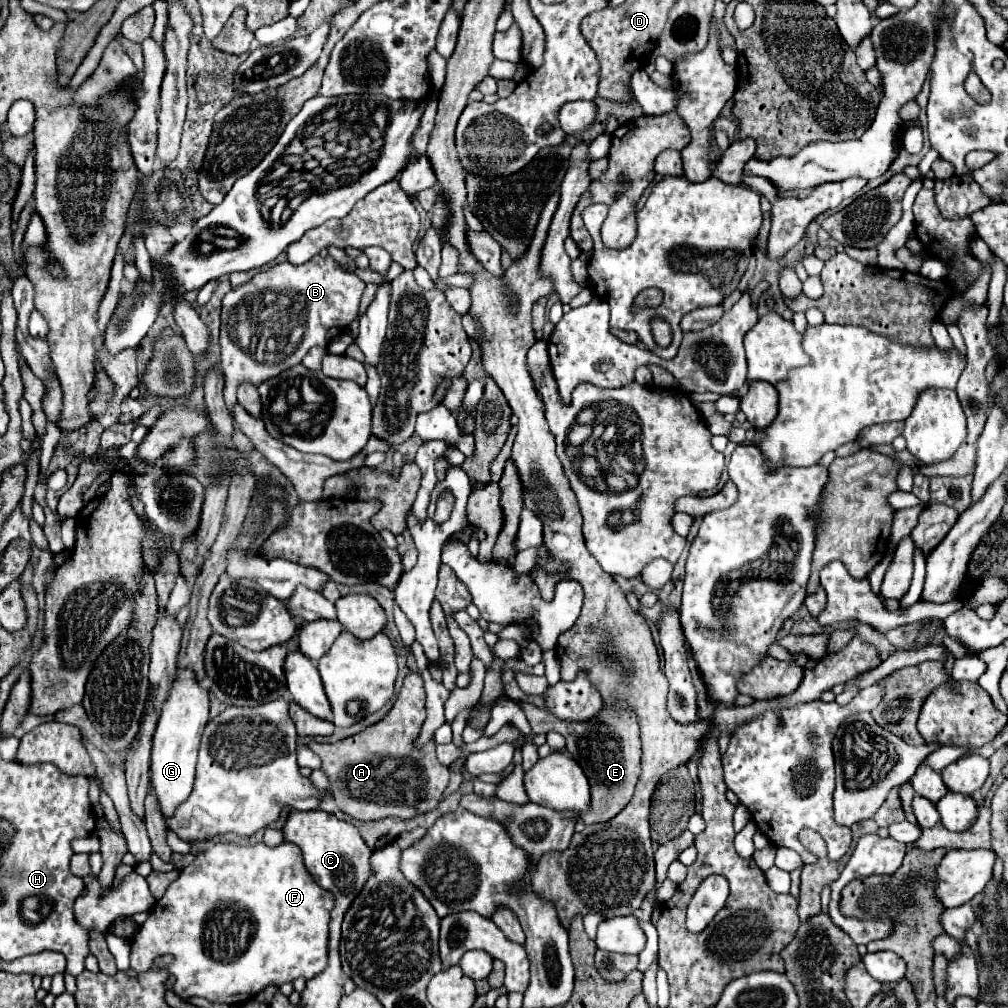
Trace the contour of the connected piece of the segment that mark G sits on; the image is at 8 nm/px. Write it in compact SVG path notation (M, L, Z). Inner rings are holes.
M183 669L175 675L175 683L161 709L161 717L153 735L153 749L151 749L151 787L155 791L159 811L163 819L171 819L175 809L187 801L193 789L195 779L195 763L199 753L199 743L203 729L209 717L209 695L201 689L195 681L193 671Z

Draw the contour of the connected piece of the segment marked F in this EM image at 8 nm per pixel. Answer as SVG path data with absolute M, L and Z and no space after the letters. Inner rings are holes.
M287 841L277 847L267 847L265 843L215 843L181 871L151 909L147 921L139 925L131 941L131 969L149 971L155 957L173 955L175 961L167 969L175 975L173 991L181 999L197 995L211 1003L239 1005L253 999L269 983L283 985L299 977L309 981L327 967L333 905L333 893L313 881L301 861L301 849L297 849L297 845Z

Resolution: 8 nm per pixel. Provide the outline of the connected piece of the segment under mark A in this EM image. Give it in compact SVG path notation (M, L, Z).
M417 673L405 677L401 693L393 705L393 709L375 725L363 729L361 733L337 741L333 745L311 743L309 747L321 757L323 771L331 779L331 793L335 797L337 807L353 819L359 821L377 821L385 817L399 817L399 819L413 819L421 813L427 813L437 807L445 787L450 779L450 769L441 765L435 757L435 747L425 747L421 751L413 751L413 741L417 739L421 725L425 721L425 687L423 679Z

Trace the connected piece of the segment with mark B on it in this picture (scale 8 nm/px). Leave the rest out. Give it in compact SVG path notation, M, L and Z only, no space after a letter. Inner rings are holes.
M321 255L303 265L291 265L287 261L277 263L255 275L249 283L231 289L223 297L219 335L221 369L225 373L223 396L228 411L231 412L237 403L237 387L243 381L259 387L271 377L277 377L279 373L301 363L311 347L327 347L335 335L343 333L343 329L347 329L359 313L363 289L363 281L355 273L343 271L331 257ZM269 311L275 315L281 311L281 327L287 331L279 353L267 351L267 339L275 335L271 327L277 327L277 317L269 317Z

